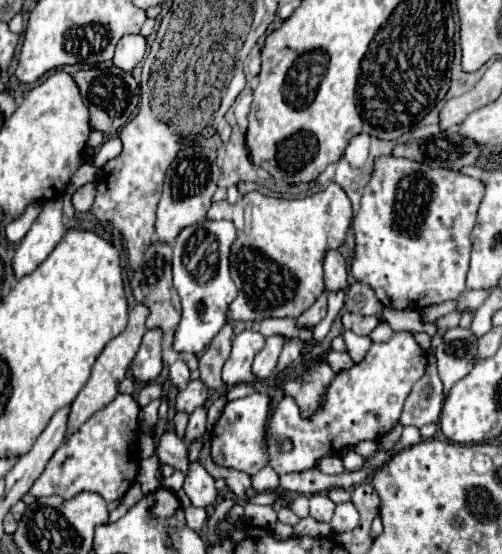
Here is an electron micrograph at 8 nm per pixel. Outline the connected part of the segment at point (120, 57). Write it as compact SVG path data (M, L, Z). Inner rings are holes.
M140 34L124 36L124 40L116 44L116 54L112 62L116 68L124 72L132 72L138 66L138 62L144 58L144 52L146 52L146 40Z

